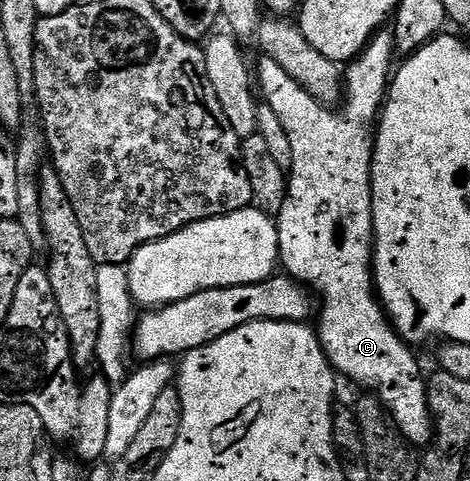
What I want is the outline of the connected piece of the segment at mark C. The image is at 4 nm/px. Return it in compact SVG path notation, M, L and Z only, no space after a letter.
M386 31L375 33L365 51L345 66L344 104L339 109L322 105L312 99L312 95L308 95L308 91L304 91L304 87L300 87L300 83L296 83L296 79L292 79L292 75L288 75L288 71L280 67L280 63L267 56L263 56L261 60L258 69L256 65L257 88L261 96L262 93L266 96L263 97L265 104L272 107L277 118L283 123L292 145L292 165L288 170L284 207L276 215L281 268L286 268L283 270L306 286L320 302L316 313L318 342L326 350L326 357L335 370L341 376L343 373L348 380L363 385L366 388L363 390L378 397L398 424L398 430L406 436L411 445L429 446L434 440L436 430L426 394L428 381L424 373L422 377L422 369L414 358L415 350L395 331L378 299L372 268L374 216L370 194L370 162L374 160L376 122L388 97L392 66L396 61L394 38Z

